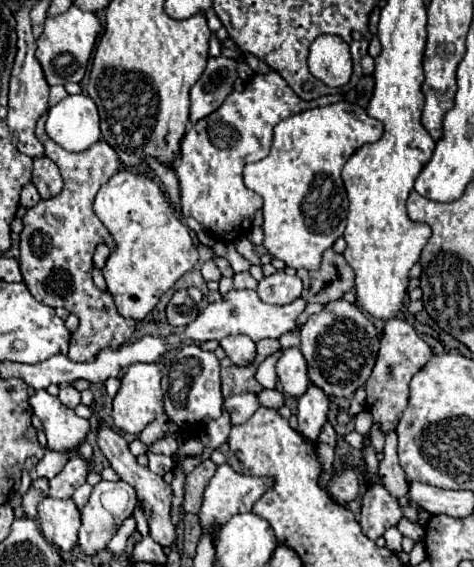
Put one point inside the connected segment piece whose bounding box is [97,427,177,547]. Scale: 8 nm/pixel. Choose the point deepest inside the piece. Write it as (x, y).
(155, 495)

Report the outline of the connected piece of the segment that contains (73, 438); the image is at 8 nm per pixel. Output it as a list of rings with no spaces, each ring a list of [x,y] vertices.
[[[37,391],[29,403],[43,423],[47,447],[51,451],[71,451],[87,437],[91,429],[89,421],[77,417],[73,409],[67,409],[57,397],[49,395],[47,391]]]

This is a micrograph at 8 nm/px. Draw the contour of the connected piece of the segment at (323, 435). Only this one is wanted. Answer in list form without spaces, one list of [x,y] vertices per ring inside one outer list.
[[[329,421],[323,425],[323,429],[321,429],[321,433],[319,433],[317,441],[327,443],[327,445],[331,445],[331,447],[335,447],[335,445],[337,445],[337,433],[335,433],[335,429],[333,429],[333,425],[331,425]]]

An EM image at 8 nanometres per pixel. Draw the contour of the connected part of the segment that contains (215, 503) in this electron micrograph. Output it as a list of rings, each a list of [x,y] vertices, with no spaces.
[[[227,463],[221,465],[217,469],[217,473],[213,475],[213,479],[209,481],[205,493],[203,493],[203,505],[201,505],[201,527],[203,531],[211,531],[213,523],[225,525],[233,515],[237,515],[239,511],[251,511],[251,507],[255,505],[255,501],[273,485],[273,481],[269,477],[249,477],[249,475],[241,475],[235,473]]]

